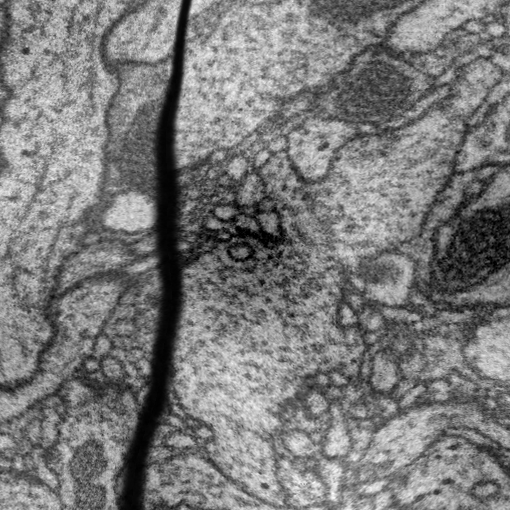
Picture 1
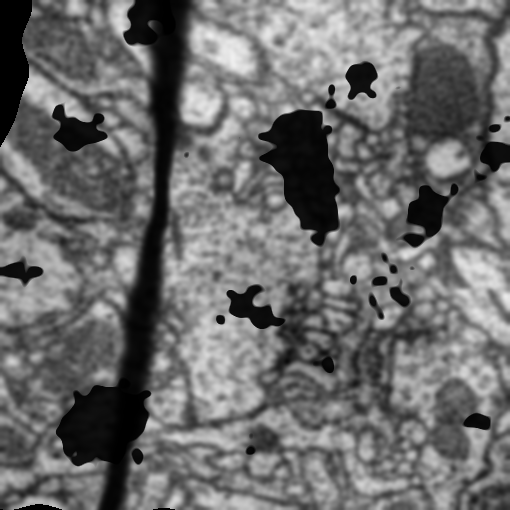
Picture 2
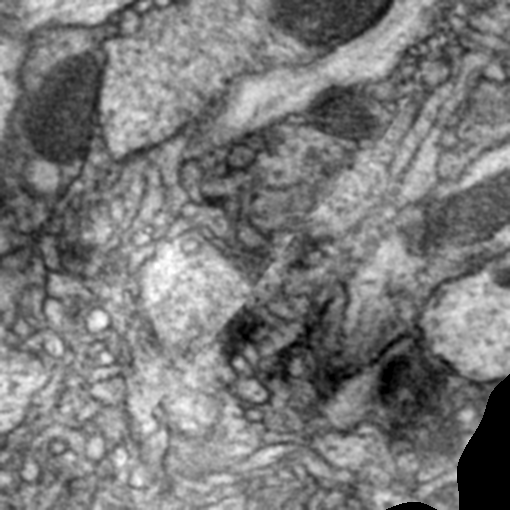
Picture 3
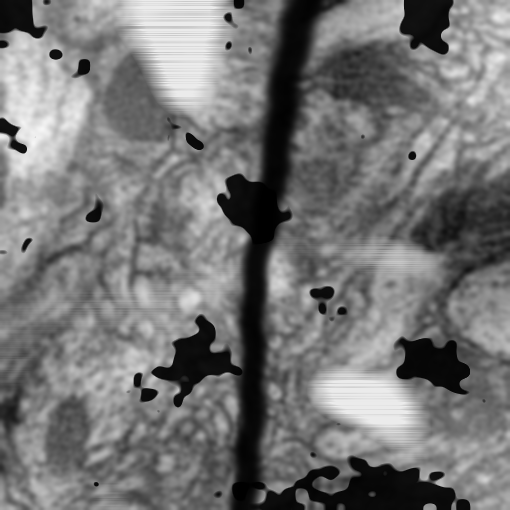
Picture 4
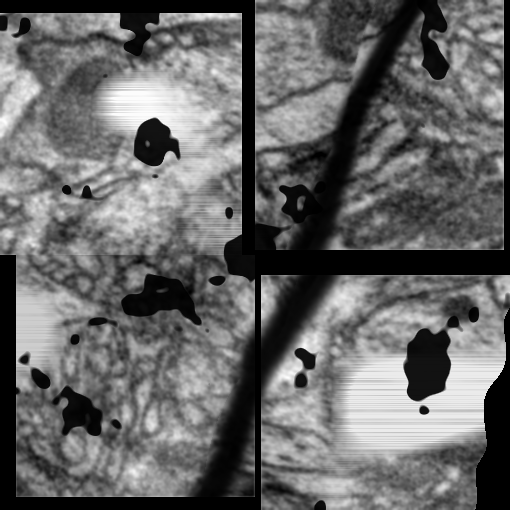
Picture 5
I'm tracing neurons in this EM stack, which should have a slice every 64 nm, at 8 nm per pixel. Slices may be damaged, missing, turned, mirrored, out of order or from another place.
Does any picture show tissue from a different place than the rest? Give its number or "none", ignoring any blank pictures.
none

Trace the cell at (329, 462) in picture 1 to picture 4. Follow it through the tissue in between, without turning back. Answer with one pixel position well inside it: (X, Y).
(290, 389)

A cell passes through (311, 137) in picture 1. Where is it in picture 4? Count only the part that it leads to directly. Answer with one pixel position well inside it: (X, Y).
(310, 160)

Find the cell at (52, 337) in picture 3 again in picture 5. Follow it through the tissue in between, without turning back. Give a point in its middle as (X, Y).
(84, 283)

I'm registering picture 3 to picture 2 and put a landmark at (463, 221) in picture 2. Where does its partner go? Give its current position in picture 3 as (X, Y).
(22, 238)

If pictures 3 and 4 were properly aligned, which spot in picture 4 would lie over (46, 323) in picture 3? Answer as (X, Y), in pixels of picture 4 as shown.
(133, 303)

